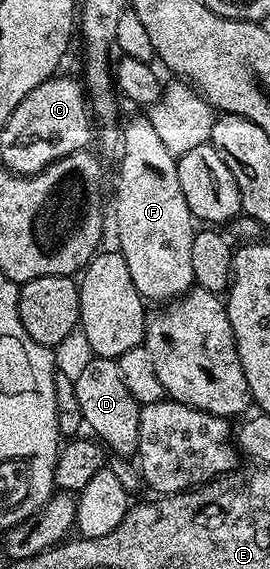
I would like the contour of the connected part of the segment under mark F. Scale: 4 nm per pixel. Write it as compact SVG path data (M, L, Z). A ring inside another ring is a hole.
M148 116L133 117L126 125L123 125L121 143L119 146L119 158L121 157L121 170L118 171L117 177L117 245L116 248L123 255L127 267L131 270L131 280L134 281L139 295L146 302L161 301L157 303L168 303L176 298L181 297L194 288L195 282L193 272L191 271L191 243L195 232L195 218L193 212L187 207L187 199L183 199L183 187L179 187L179 171L177 170L177 157L163 147L163 139L159 139L159 134L155 132L155 127L151 127Z

